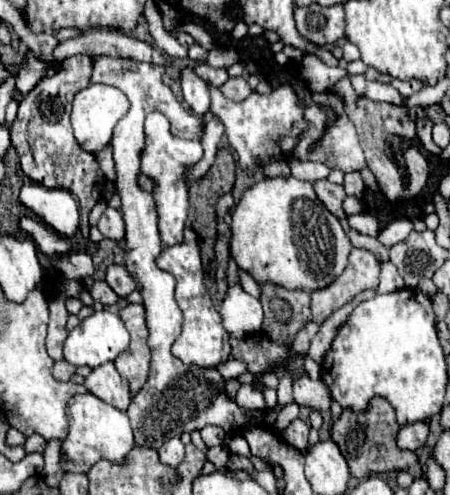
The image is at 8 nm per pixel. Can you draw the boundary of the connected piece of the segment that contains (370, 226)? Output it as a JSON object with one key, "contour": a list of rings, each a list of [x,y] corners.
{"contour":[[[357,213],[357,215],[351,215],[349,217],[349,225],[351,229],[357,229],[365,235],[371,235],[371,237],[377,237],[379,233],[379,225],[377,225],[377,219],[369,213]]]}

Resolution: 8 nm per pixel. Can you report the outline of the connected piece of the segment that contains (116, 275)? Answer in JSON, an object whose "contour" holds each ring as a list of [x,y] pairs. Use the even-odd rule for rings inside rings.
{"contour":[[[109,265],[107,273],[105,273],[105,281],[119,297],[127,297],[129,293],[133,293],[137,289],[135,281],[127,273],[127,269],[121,265]]]}

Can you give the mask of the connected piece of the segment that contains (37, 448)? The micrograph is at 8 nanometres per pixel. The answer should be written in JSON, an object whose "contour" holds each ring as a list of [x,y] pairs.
{"contour":[[[31,435],[29,439],[27,439],[27,443],[25,443],[25,451],[27,453],[43,453],[45,451],[45,445],[47,445],[47,441],[41,437],[41,435]]]}

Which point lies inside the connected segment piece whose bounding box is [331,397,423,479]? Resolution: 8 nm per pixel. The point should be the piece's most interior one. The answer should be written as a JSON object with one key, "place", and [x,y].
{"place":[367,440]}

